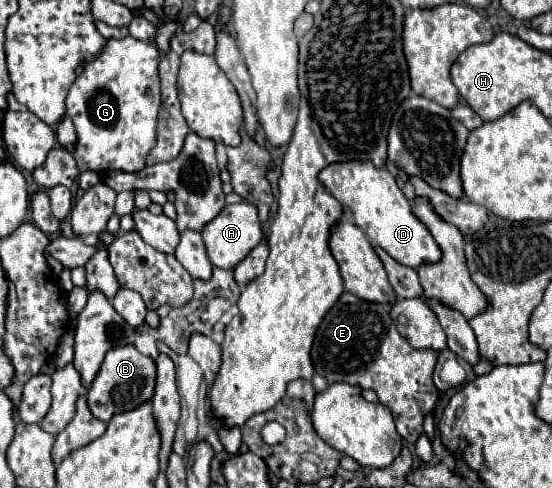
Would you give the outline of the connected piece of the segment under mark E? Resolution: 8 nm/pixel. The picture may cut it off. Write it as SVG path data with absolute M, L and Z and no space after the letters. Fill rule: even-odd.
M344 293L336 305L328 311L324 321L320 323L312 347L312 363L314 371L328 379L328 383L350 383L360 389L372 389L378 395L378 401L386 405L396 421L396 429L402 439L406 439L410 445L416 443L416 439L424 433L422 423L426 415L432 415L436 409L436 403L440 399L440 391L432 383L432 373L436 367L438 353L432 349L418 351L410 347L410 343L396 331L394 321L390 319L390 307L380 303L370 303L364 299L358 299L352 293Z

